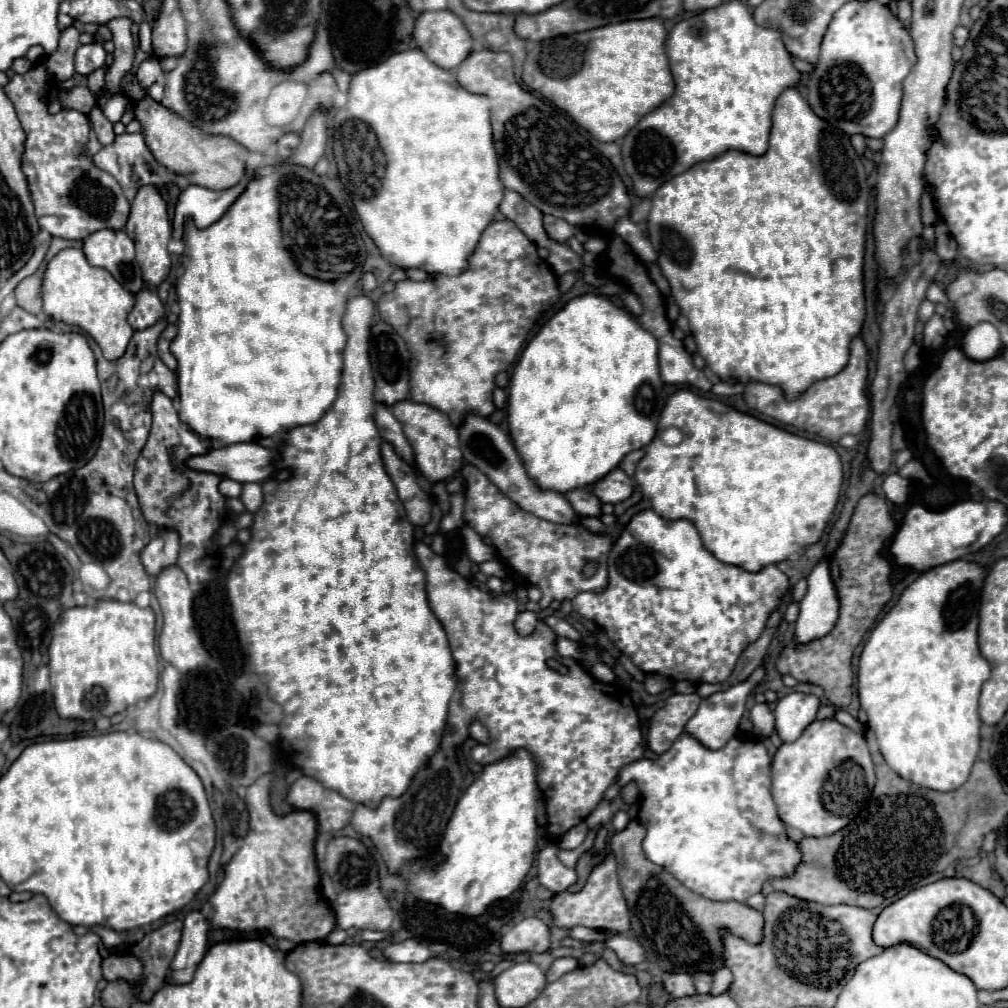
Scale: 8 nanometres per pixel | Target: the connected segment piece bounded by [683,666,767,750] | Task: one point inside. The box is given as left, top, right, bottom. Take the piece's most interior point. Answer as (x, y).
(717, 718)

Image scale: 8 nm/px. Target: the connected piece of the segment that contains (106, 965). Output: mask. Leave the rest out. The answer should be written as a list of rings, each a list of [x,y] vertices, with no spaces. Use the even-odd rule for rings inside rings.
[[[111,954],[101,962],[101,970],[105,980],[123,978],[127,982],[141,982],[143,978],[143,964],[135,956]]]

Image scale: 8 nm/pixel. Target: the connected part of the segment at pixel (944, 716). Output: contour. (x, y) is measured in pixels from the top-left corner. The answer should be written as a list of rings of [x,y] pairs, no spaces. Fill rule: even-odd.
[[[955,560],[949,564],[943,564],[939,568],[933,568],[929,572],[925,572],[921,578],[917,578],[911,586],[905,588],[905,592],[901,594],[899,602],[883,616],[883,620],[875,626],[875,630],[871,632],[863,654],[859,658],[859,672],[857,672],[857,692],[859,692],[859,702],[861,708],[867,712],[867,724],[869,728],[875,732],[877,742],[879,742],[879,750],[885,758],[885,762],[889,764],[889,768],[893,772],[899,772],[899,776],[903,776],[903,780],[911,780],[913,784],[919,784],[923,788],[931,788],[937,792],[953,792],[957,788],[961,788],[967,782],[967,776],[971,774],[971,768],[977,760],[979,754],[979,728],[981,728],[981,720],[979,720],[979,712],[977,712],[977,702],[979,702],[979,694],[981,694],[981,686],[983,682],[989,680],[991,676],[991,668],[989,662],[981,656],[979,646],[977,646],[977,624],[979,624],[979,600],[981,600],[981,588],[983,588],[983,580],[985,580],[985,572],[971,562],[965,560]]]

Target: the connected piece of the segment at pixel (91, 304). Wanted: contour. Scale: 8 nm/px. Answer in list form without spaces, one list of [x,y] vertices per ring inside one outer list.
[[[65,248],[47,264],[43,278],[43,312],[53,320],[85,330],[101,346],[107,360],[123,356],[133,336],[133,328],[127,324],[127,314],[133,306],[135,296],[127,292],[105,268],[93,268],[83,250]]]

